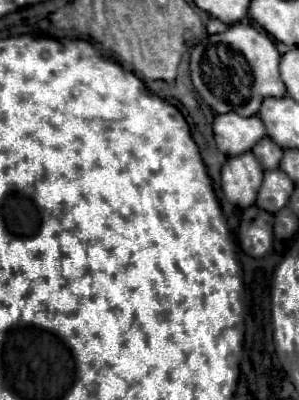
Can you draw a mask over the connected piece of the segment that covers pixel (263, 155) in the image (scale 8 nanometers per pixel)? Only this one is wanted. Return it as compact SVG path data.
M263 137L263 141L259 141L259 145L255 145L253 153L259 159L259 163L263 165L263 169L277 169L279 161L283 157L283 149L279 145L275 145L269 137Z

